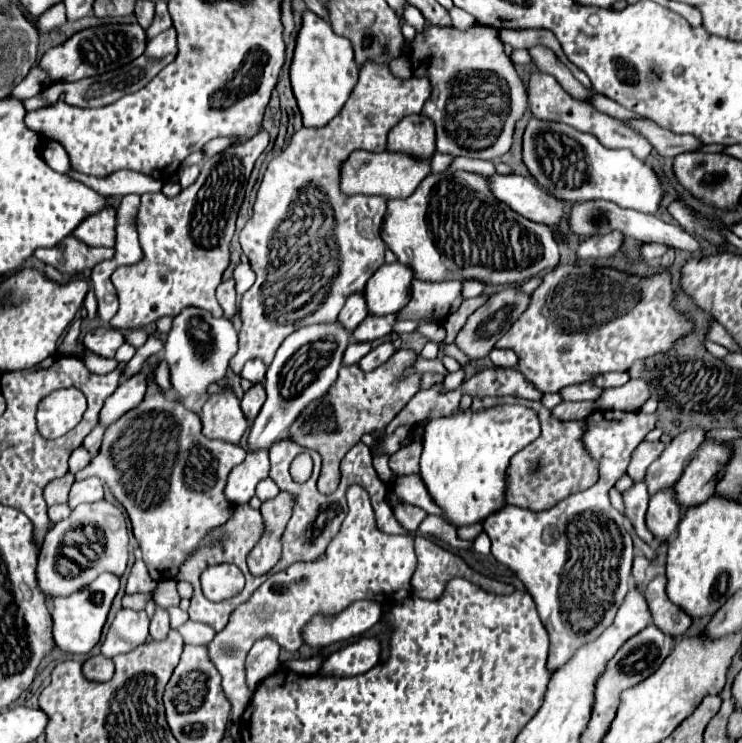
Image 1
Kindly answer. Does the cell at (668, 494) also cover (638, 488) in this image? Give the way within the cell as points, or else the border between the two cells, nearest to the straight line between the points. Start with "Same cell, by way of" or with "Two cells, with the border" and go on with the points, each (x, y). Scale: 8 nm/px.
Two cells, with the border (650, 496), (650, 501), (648, 504), (646, 514), (646, 522), (647, 527), (655, 536), (657, 543)

